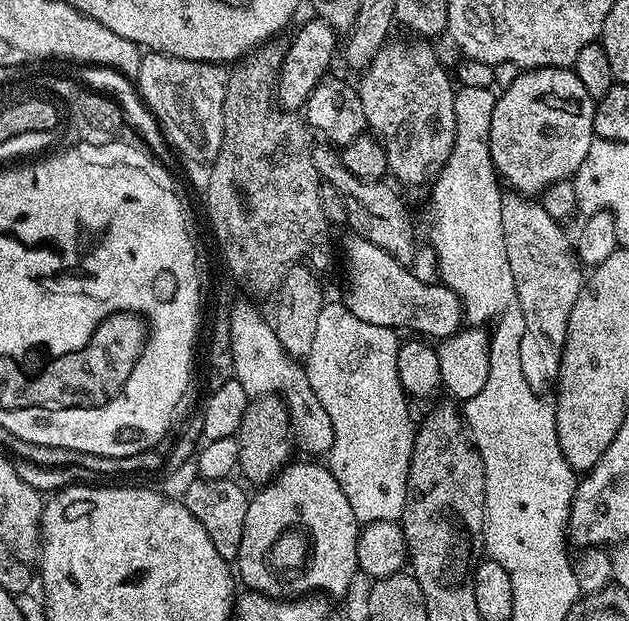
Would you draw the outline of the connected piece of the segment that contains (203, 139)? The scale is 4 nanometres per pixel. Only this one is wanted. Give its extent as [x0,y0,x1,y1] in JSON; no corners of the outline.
[134,51,229,160]

